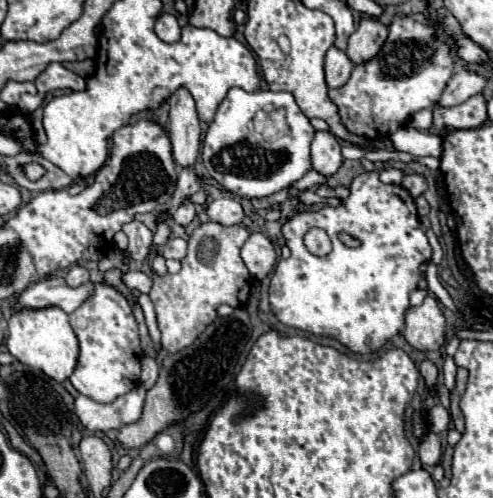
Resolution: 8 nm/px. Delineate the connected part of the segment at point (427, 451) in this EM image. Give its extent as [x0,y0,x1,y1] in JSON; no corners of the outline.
[419,432,441,466]

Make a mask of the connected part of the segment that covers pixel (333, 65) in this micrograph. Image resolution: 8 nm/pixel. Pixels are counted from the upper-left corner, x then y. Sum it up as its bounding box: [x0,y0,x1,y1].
[325,46,353,88]

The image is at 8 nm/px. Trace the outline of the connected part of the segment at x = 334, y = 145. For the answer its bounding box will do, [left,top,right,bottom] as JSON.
[311,130,343,176]

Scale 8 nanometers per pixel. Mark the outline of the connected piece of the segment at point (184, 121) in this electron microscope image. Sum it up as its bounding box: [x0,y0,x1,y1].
[169,88,201,166]

